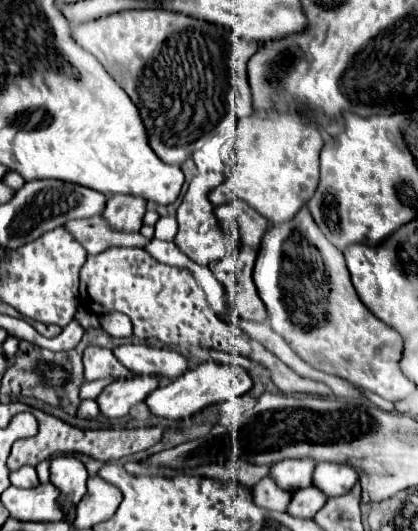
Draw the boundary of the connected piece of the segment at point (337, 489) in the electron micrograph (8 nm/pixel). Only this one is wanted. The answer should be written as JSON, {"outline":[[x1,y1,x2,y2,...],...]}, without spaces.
{"outline":[[319,462,313,476,313,486,321,488,327,496,341,496,359,482,355,468,347,464,325,464]]}

